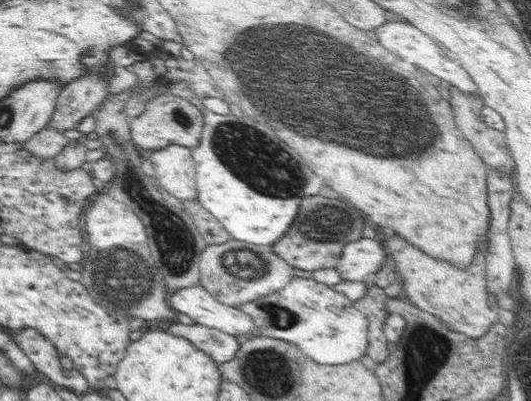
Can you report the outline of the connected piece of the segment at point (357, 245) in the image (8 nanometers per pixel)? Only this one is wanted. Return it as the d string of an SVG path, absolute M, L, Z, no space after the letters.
M360 238L346 243L335 267L342 279L346 281L367 281L389 262L385 249L378 241Z

